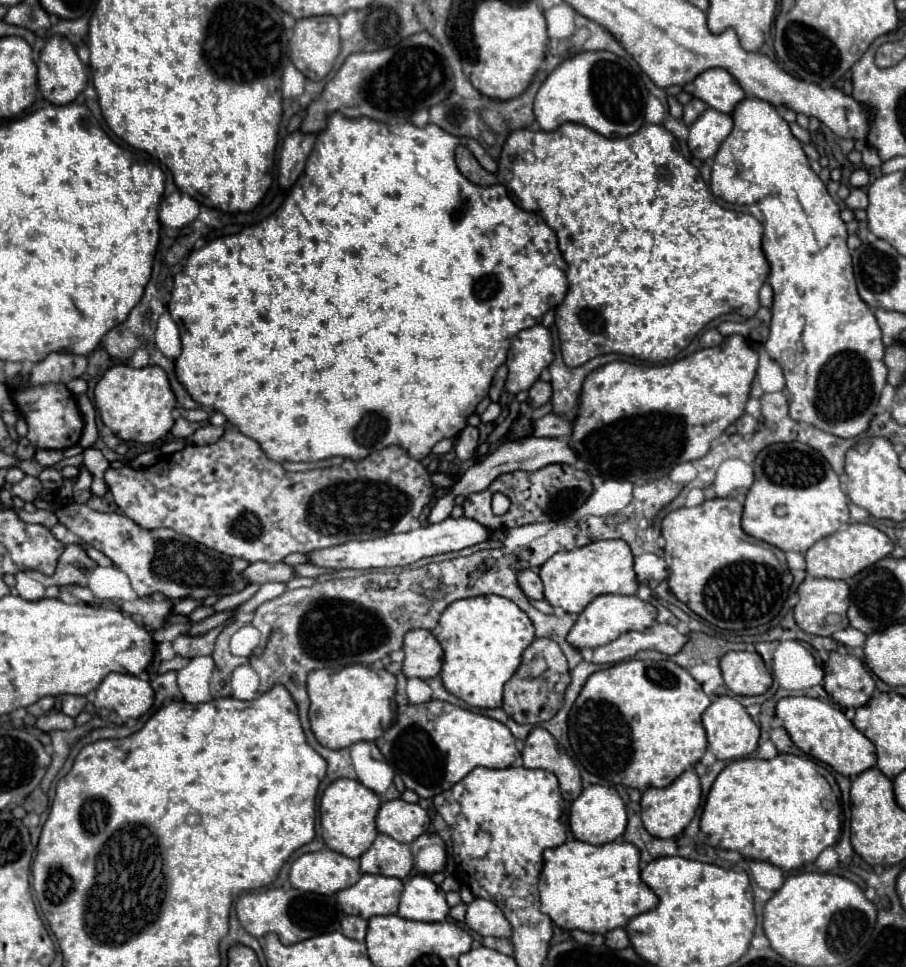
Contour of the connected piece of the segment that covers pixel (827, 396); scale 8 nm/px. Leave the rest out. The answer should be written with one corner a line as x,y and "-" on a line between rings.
745,98
731,114
735,126
721,144
711,168
711,192
735,210
745,210
763,222
763,252
769,260
773,286
773,320
765,352
781,366
787,390
791,392
789,414
797,422
807,422
823,432
855,438
867,430
881,390
887,380
883,364
883,340
875,314
859,298
851,254
847,248
847,228
839,216
839,204
829,196
827,186
811,170
801,142
791,134
779,110
759,98

